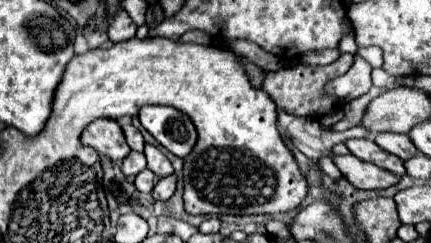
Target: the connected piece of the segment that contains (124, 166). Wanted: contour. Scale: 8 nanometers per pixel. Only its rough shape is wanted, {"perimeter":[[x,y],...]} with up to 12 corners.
{"perimeter":[[129,152],[121,162],[125,176],[145,170],[145,154]]}

